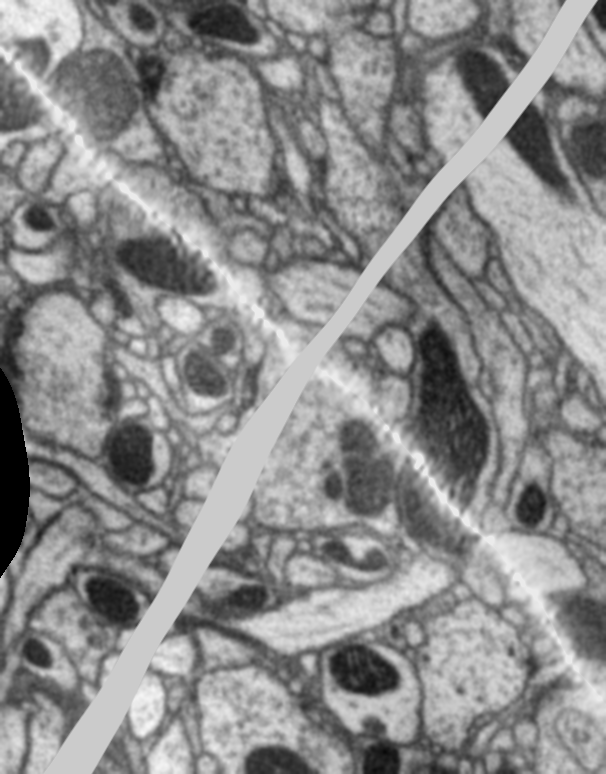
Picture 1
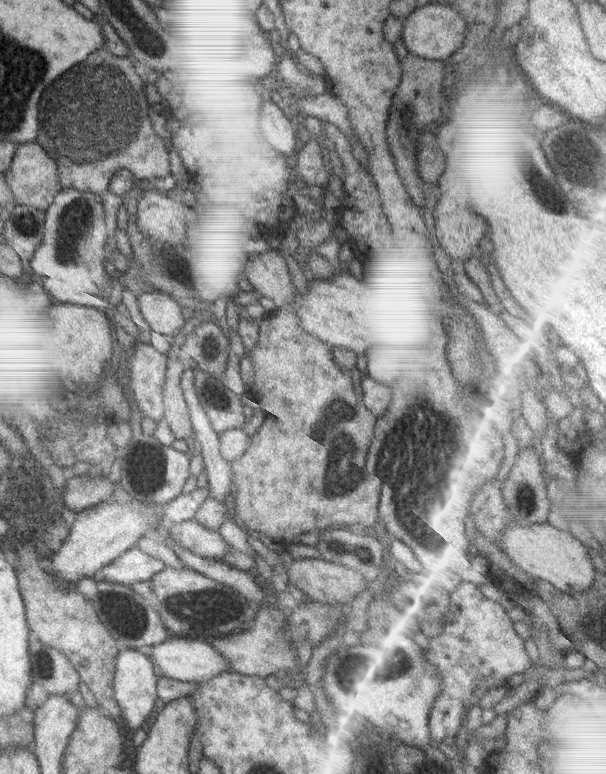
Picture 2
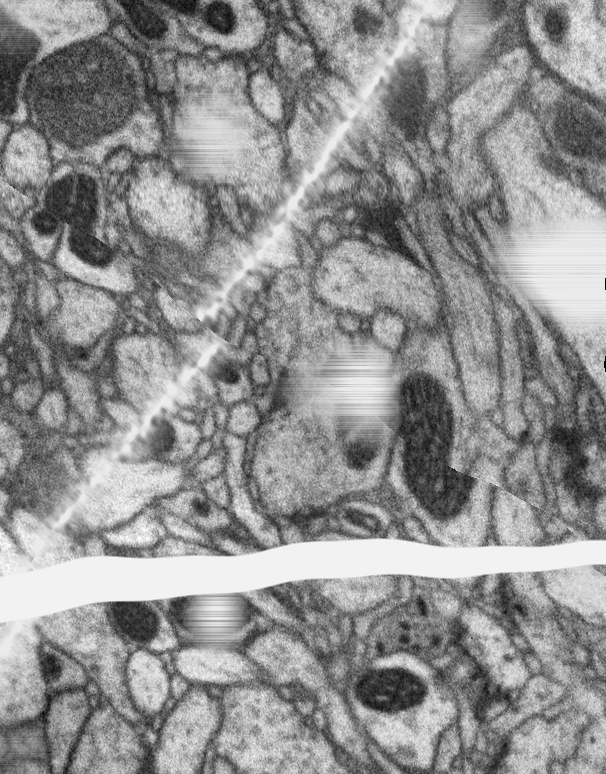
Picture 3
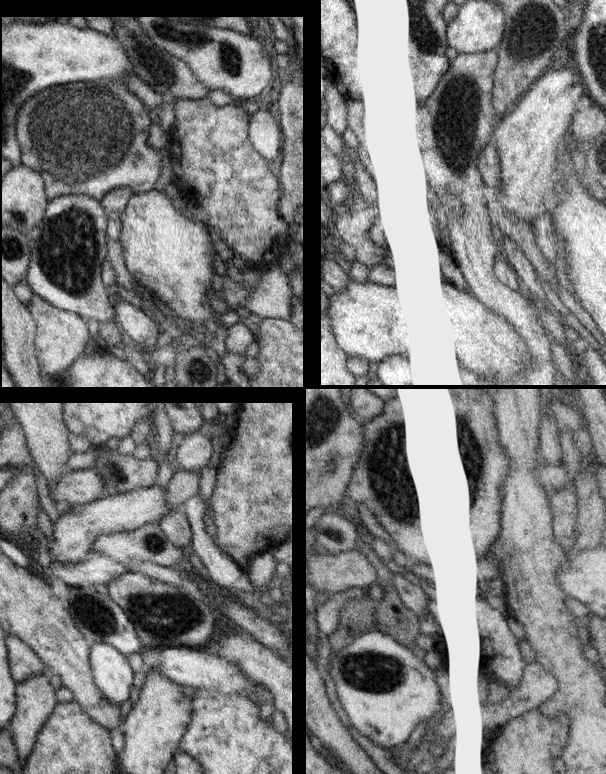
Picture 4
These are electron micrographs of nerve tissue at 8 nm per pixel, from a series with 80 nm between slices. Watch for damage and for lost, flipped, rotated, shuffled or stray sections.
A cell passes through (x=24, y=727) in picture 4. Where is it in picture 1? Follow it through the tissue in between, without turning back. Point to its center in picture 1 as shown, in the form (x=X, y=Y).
(x=45, y=726)

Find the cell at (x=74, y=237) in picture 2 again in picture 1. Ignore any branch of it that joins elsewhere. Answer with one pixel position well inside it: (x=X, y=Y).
(x=43, y=269)

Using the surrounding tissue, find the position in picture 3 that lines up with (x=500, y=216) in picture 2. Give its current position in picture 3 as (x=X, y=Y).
(x=502, y=184)

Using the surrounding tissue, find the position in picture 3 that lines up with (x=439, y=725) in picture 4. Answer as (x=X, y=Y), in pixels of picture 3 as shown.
(x=467, y=739)

